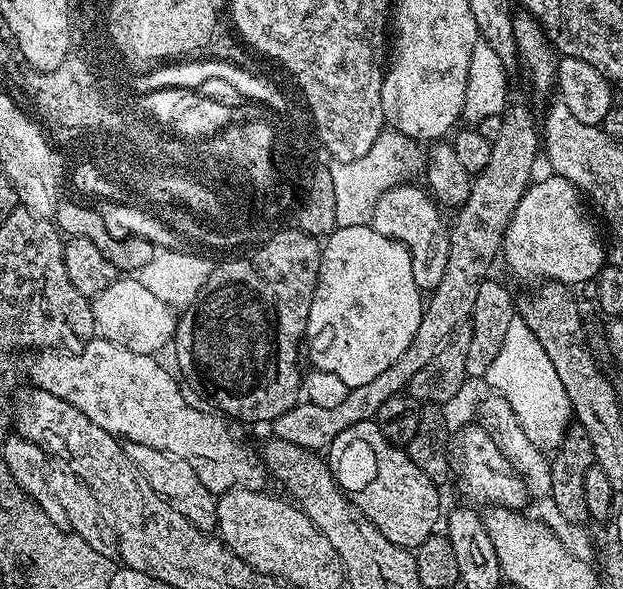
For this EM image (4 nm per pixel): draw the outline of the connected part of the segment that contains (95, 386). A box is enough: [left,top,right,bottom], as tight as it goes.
[23,338,269,494]

